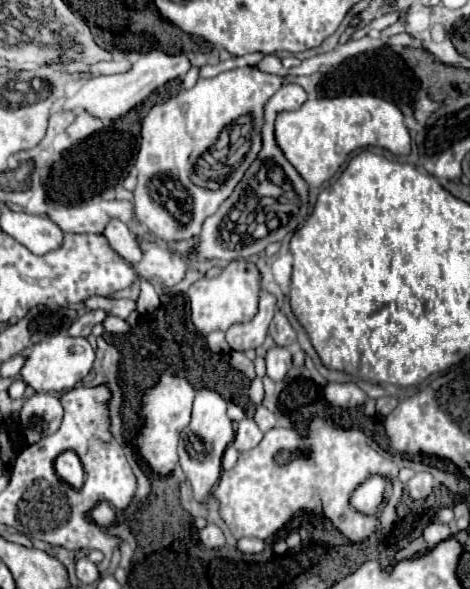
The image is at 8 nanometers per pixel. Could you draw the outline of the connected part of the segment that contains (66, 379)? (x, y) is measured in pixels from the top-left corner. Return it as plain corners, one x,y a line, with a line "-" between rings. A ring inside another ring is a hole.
56,334
44,342
34,344
28,352
24,352
26,362
20,370
20,380
34,388
36,392
68,392
80,382
90,370
94,362
94,350
86,338
74,338
68,334

